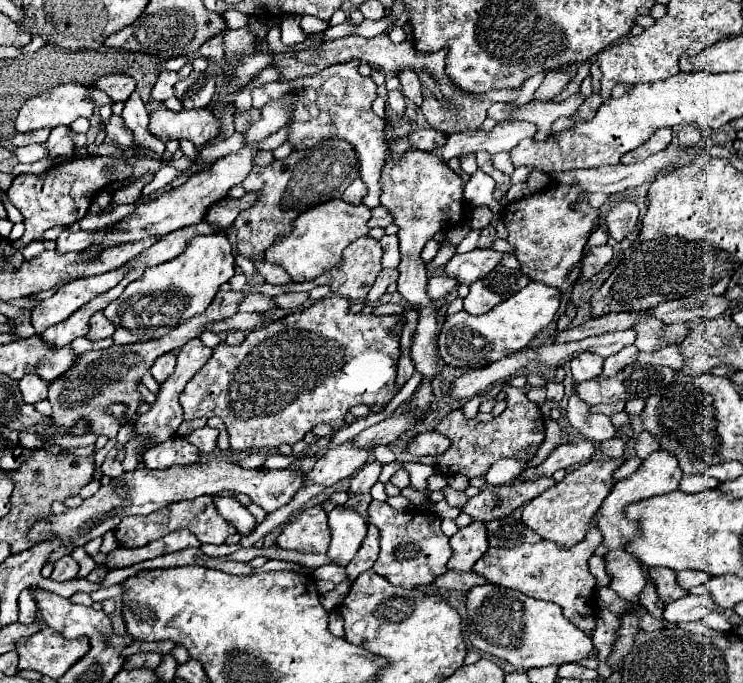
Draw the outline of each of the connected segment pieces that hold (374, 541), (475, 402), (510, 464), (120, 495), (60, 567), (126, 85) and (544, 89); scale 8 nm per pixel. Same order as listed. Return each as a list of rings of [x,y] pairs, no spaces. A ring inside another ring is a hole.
[[[368,525],[368,535],[360,547],[360,551],[356,553],[356,557],[346,565],[346,575],[348,575],[348,581],[354,583],[356,577],[364,571],[368,571],[374,561],[378,559],[378,553],[380,553],[380,547],[378,547],[378,529],[374,525]]]
[[[484,393],[484,395],[476,395],[476,397],[470,399],[468,403],[464,403],[462,413],[464,413],[466,419],[474,419],[474,417],[478,415],[478,405],[484,401],[484,397],[488,397],[488,393]]]
[[[500,459],[486,473],[486,483],[488,485],[508,485],[528,467],[528,463],[530,463],[528,459]]]
[[[212,459],[204,463],[194,463],[194,465],[178,465],[164,471],[150,471],[146,467],[138,467],[134,471],[122,473],[120,477],[114,477],[108,485],[100,487],[96,495],[92,495],[90,499],[84,499],[80,507],[68,509],[62,515],[50,515],[48,519],[38,521],[28,537],[36,543],[46,541],[48,537],[62,537],[64,547],[84,547],[90,539],[100,537],[106,531],[114,529],[120,523],[120,519],[128,515],[148,515],[176,501],[194,499],[200,495],[216,495],[222,491],[246,493],[266,513],[272,513],[280,509],[282,505],[290,503],[290,499],[296,495],[300,487],[302,487],[302,473],[298,471],[290,471],[290,469],[270,471],[264,467],[242,469],[240,465],[230,463],[226,459]]]
[[[62,557],[54,563],[54,571],[52,571],[52,579],[54,581],[68,581],[74,579],[78,575],[78,563],[72,557]]]
[[[106,75],[106,77],[98,79],[94,87],[104,91],[116,103],[116,101],[126,101],[132,95],[136,81],[128,75]]]
[[[564,71],[552,73],[538,87],[538,91],[534,93],[534,99],[538,99],[538,101],[550,101],[554,95],[558,95],[566,87],[566,83],[568,83],[568,75]]]

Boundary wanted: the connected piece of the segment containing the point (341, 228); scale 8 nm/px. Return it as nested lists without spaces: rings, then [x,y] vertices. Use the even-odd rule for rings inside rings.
[[[334,199],[330,203],[322,203],[306,215],[300,215],[294,221],[294,229],[286,239],[280,239],[274,247],[266,251],[266,261],[280,265],[296,283],[312,281],[320,277],[324,271],[336,269],[342,265],[342,251],[358,237],[368,235],[368,221],[372,211],[366,205],[350,205],[342,199]]]

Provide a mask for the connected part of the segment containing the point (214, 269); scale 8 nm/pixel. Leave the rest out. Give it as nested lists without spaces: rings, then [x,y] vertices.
[[[218,231],[212,235],[196,235],[180,257],[166,265],[146,269],[138,281],[132,281],[124,293],[102,311],[116,327],[116,333],[112,335],[114,343],[126,345],[168,335],[178,323],[206,311],[220,285],[230,281],[232,275],[234,255],[226,233]]]

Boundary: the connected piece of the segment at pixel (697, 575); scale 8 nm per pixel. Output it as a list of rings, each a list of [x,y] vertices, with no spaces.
[[[678,571],[676,573],[676,581],[680,587],[684,587],[686,591],[696,587],[696,585],[702,585],[708,581],[708,575],[704,571]]]

